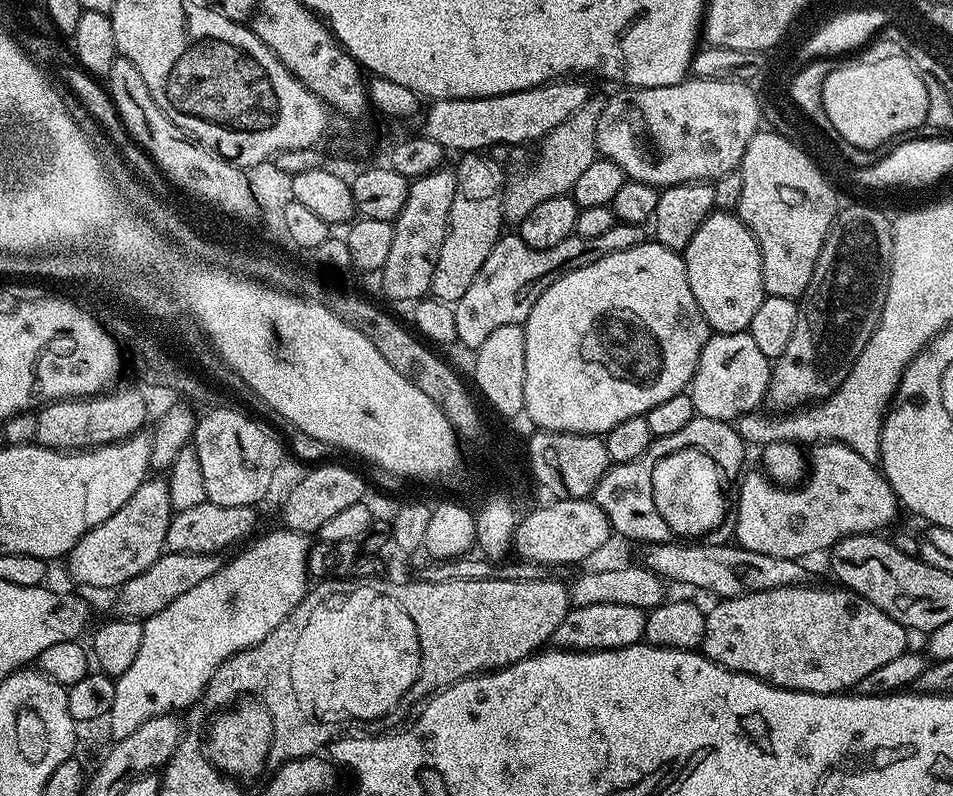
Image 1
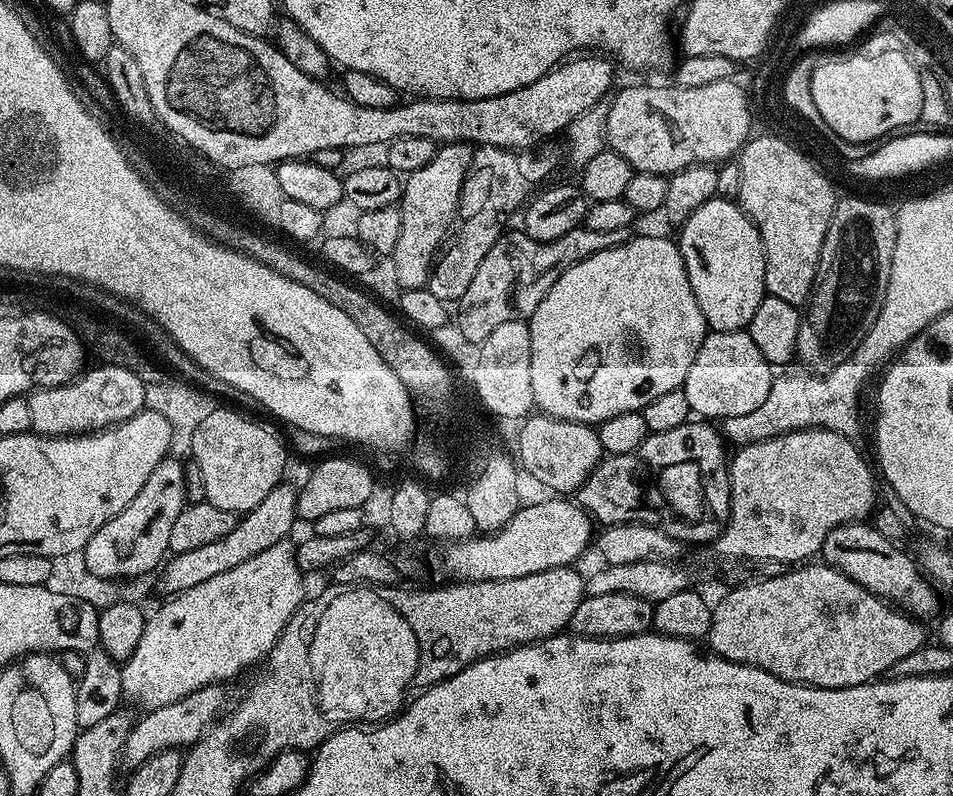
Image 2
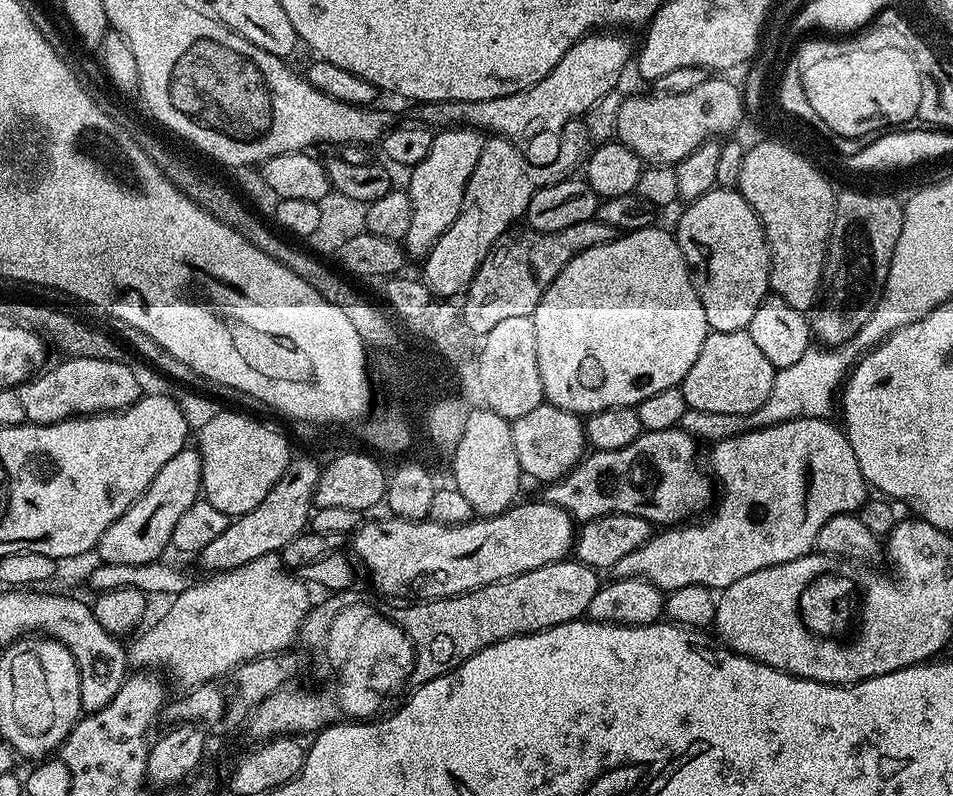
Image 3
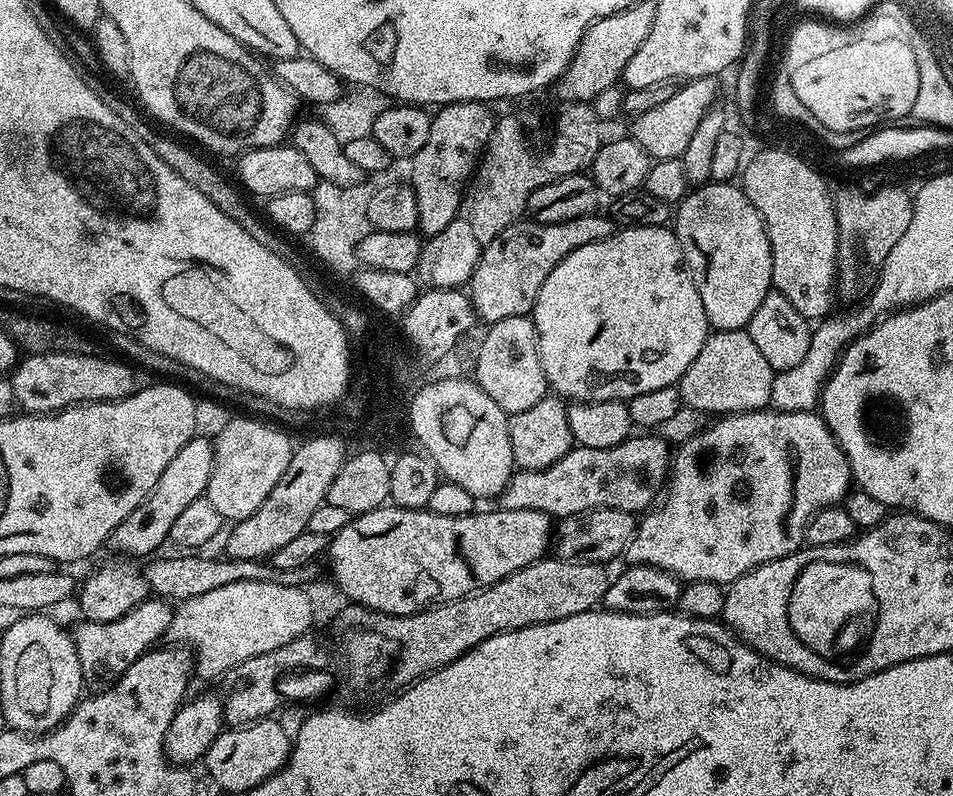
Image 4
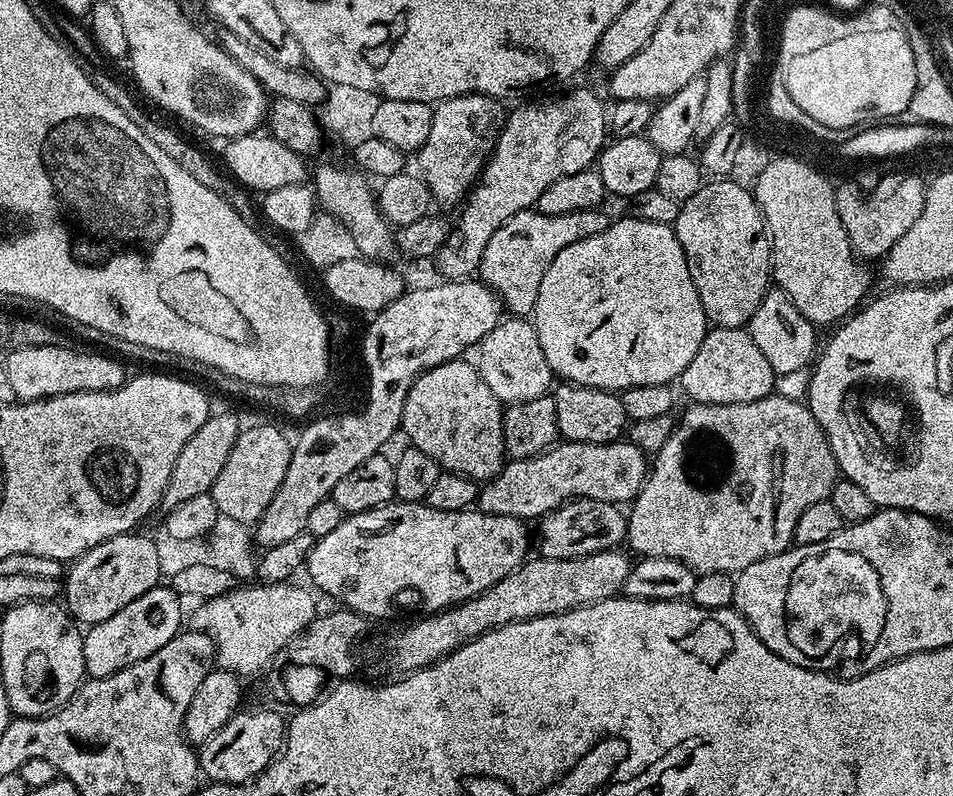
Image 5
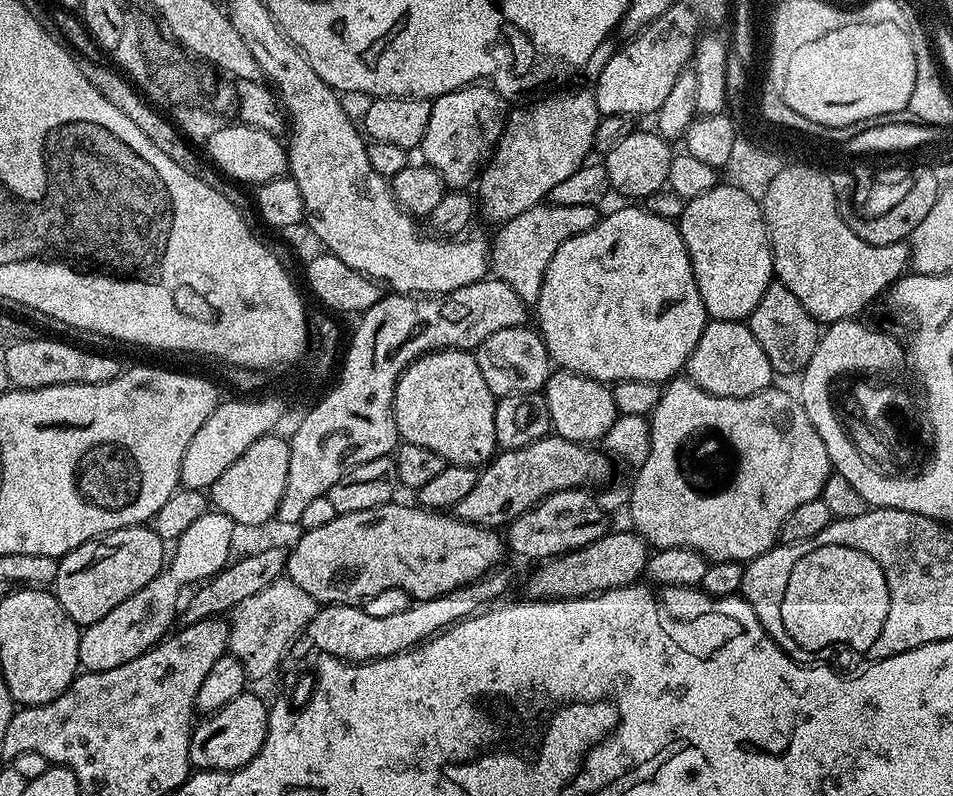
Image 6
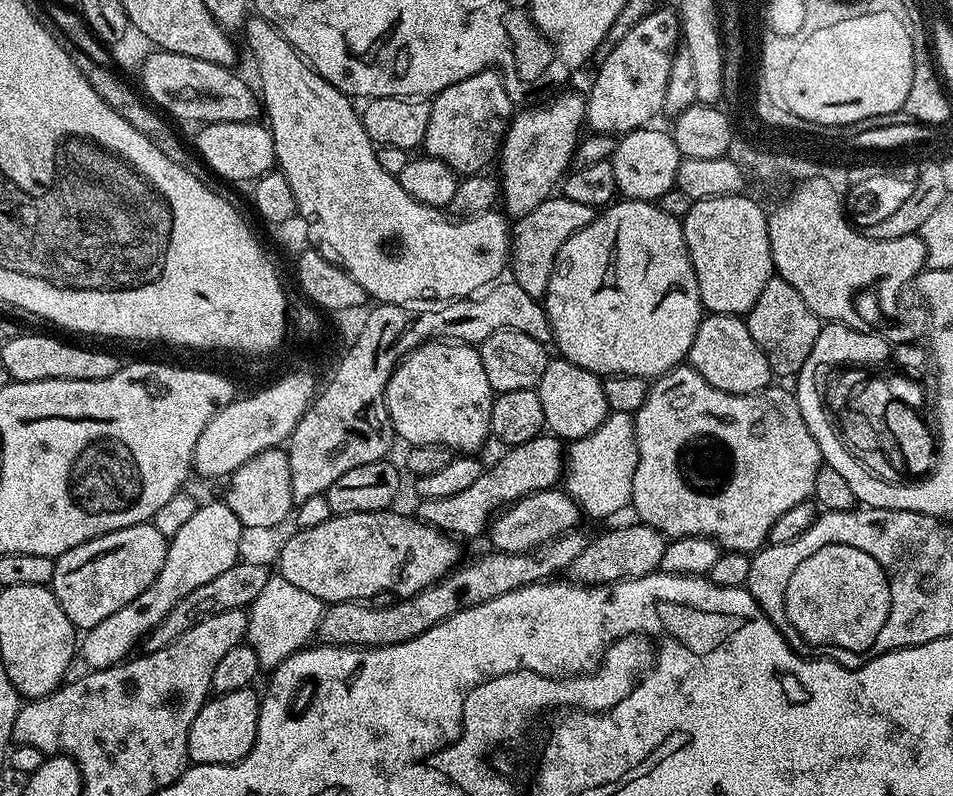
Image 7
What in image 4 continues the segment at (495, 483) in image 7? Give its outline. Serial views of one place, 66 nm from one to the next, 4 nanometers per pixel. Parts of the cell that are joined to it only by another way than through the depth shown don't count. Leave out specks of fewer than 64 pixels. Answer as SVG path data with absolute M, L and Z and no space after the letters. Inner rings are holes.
M633 434L618 446L609 448L573 446L565 456L558 458L558 462L554 462L554 466L513 471L510 482L500 491L499 507L538 510L553 518L577 516L591 508L643 513L653 507L665 487L670 471L669 448L668 441L656 434Z

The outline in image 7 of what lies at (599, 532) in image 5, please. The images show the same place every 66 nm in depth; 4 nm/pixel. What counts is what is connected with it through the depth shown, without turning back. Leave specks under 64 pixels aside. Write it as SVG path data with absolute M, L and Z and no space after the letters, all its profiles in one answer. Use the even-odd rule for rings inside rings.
M559 487L547 488L541 492L531 492L497 511L486 528L486 536L492 539L491 547L497 552L525 552L534 550L534 546L542 542L550 542L550 538L573 531L579 520L582 520L580 508L567 491Z

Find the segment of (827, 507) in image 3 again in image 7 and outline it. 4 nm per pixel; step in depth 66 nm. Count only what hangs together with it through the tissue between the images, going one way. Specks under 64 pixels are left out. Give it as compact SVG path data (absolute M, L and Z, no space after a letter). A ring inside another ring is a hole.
M690 366L671 368L663 376L657 376L651 381L646 402L634 414L636 422L636 445L638 446L638 466L630 477L630 508L636 511L635 519L641 524L649 524L655 532L661 532L665 538L678 536L707 536L716 541L721 549L730 552L755 553L765 547L770 532L770 526L790 510L790 506L798 506L798 502L809 499L814 490L814 478L818 478L821 466L818 442L814 442L814 434L806 426L802 418L802 410L798 410L798 402L791 391L784 388L769 386L754 394L726 394L714 386L710 386Z

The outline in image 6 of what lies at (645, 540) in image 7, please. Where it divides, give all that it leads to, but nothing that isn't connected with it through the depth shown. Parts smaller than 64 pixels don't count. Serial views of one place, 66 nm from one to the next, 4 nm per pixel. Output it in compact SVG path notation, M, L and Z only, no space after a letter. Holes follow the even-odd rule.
M609 530L602 538L590 542L590 546L582 546L533 567L536 569L528 576L527 595L534 600L577 600L637 583L648 567L650 548L635 531L627 531Z

